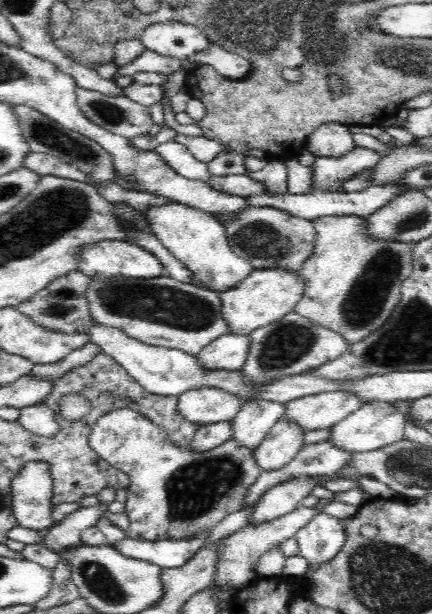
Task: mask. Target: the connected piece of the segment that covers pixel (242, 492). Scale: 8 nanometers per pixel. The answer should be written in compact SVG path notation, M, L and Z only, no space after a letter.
M116 409L98 419L89 439L91 448L112 467L128 474L126 515L130 525L126 537L135 540L188 539L210 531L226 515L243 509L250 487L258 481L262 469L256 464L255 449L243 447L233 439L210 451L196 452L189 446L173 445L163 428L132 409Z

